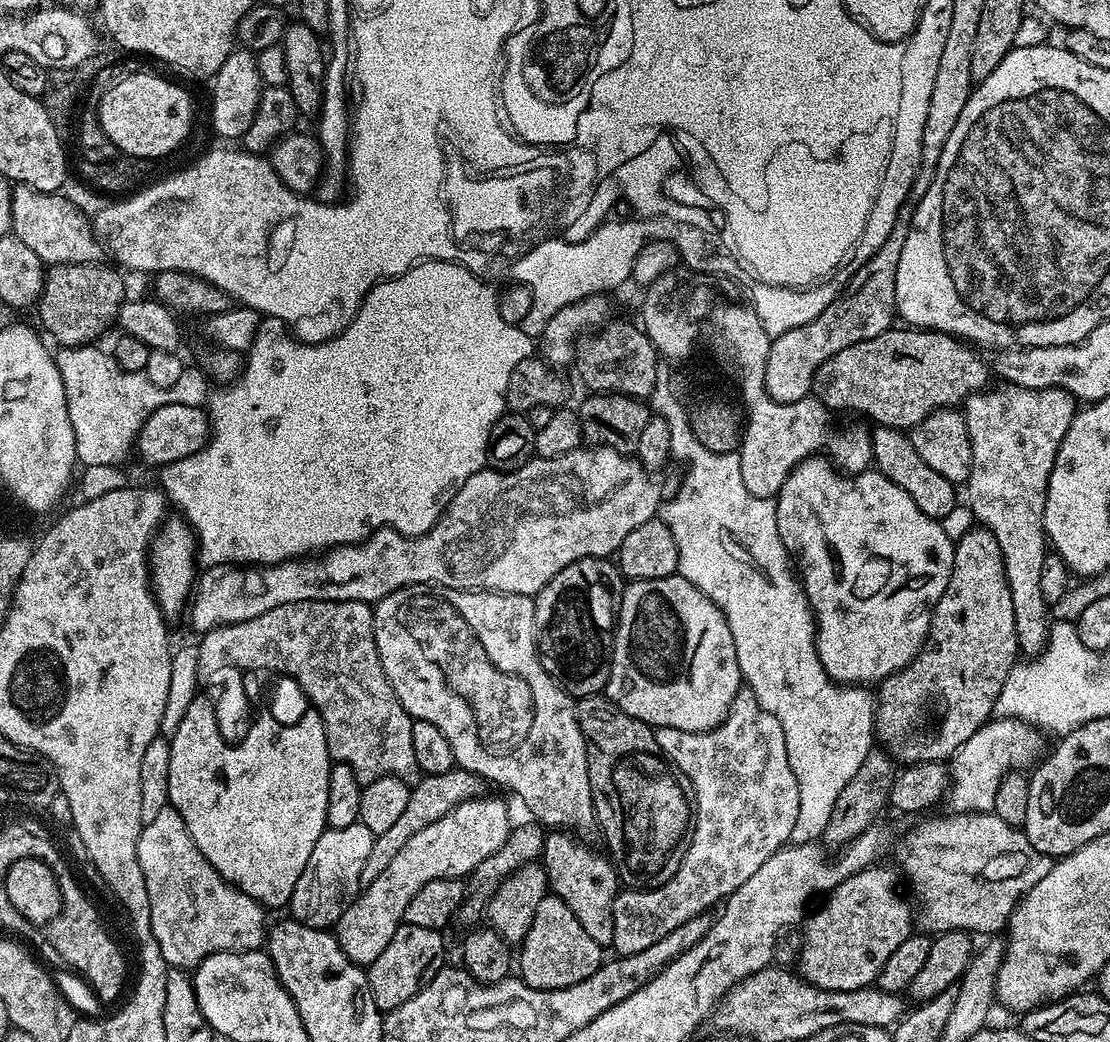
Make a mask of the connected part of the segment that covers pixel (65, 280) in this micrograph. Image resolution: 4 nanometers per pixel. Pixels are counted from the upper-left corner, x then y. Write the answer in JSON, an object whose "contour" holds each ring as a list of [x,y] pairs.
{"contour":[[[97,262],[94,264],[53,264],[45,271],[44,289],[38,301],[40,320],[44,323],[43,331],[49,337],[52,335],[59,347],[82,348],[95,345],[99,341],[96,339],[111,324],[113,327],[117,323],[120,307],[126,302],[126,295],[124,296],[124,280],[119,276],[121,273],[115,267],[112,268],[107,268],[104,262]]]}

